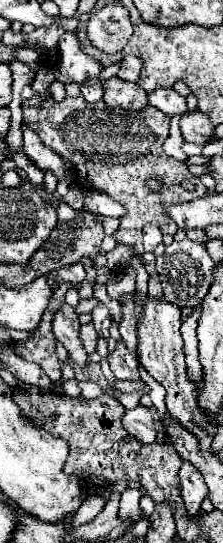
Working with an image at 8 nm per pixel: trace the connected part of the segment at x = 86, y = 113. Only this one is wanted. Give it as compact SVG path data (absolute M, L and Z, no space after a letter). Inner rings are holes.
M34 94L30 100L22 102L22 110L24 110L24 124L30 124L34 120L34 132L40 136L40 140L50 146L58 156L62 156L66 162L70 162L74 166L74 178L78 182L78 186L82 186L84 190L100 190L106 192L108 196L112 196L114 200L118 200L124 208L126 214L120 220L118 230L112 235L119 244L134 248L134 256L142 258L144 254L144 244L142 244L142 228L146 222L154 222L158 224L158 228L162 230L162 234L174 236L178 226L174 224L174 220L166 214L168 208L172 204L178 202L188 202L194 200L202 194L206 194L206 188L198 177L192 176L188 172L188 166L184 162L178 162L174 158L168 158L162 150L162 142L168 136L168 124L170 124L170 116L166 116L164 112L160 112L154 106L146 106L144 110L120 110L120 108L108 108L104 100L96 102L96 104L86 104L86 100L82 96L78 98L64 98L62 102L56 102L52 96L42 98L40 94ZM146 180L158 180L162 186L158 192L150 190L146 186ZM182 180L192 180L196 184L194 192L188 192L186 188L180 186Z

